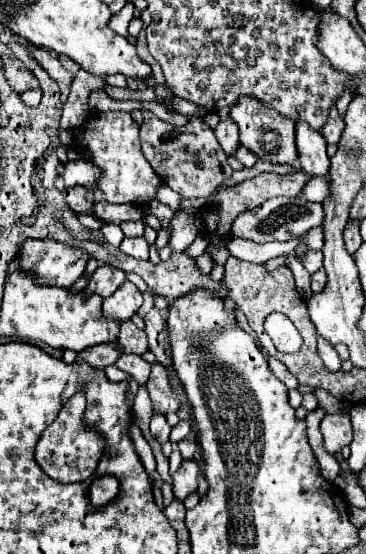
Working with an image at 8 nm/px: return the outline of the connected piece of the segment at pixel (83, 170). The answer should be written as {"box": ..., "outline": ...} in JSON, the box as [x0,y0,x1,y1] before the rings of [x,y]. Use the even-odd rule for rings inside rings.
{"box":[61,159,103,189],"outline":[[[79,159],[75,163],[67,163],[63,167],[61,177],[63,177],[67,187],[69,185],[83,185],[83,183],[87,183],[87,185],[91,185],[95,189],[97,187],[97,179],[101,177],[101,173],[103,171],[95,163],[87,161],[87,159]]]}

